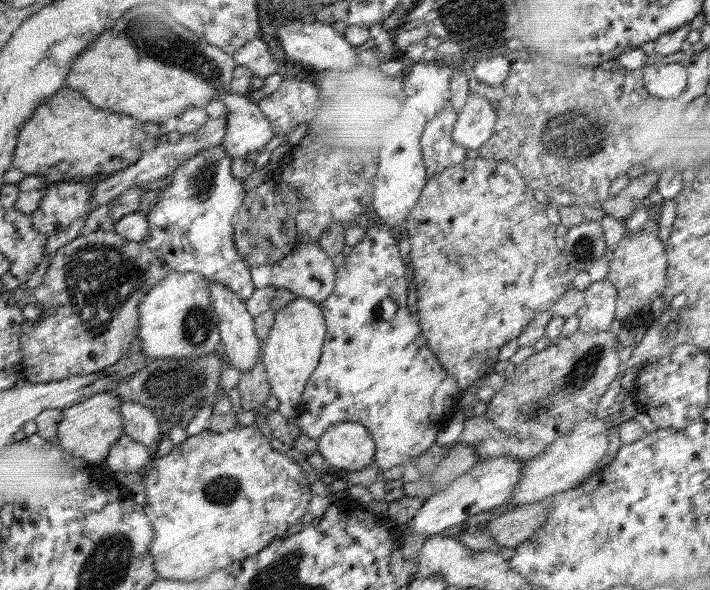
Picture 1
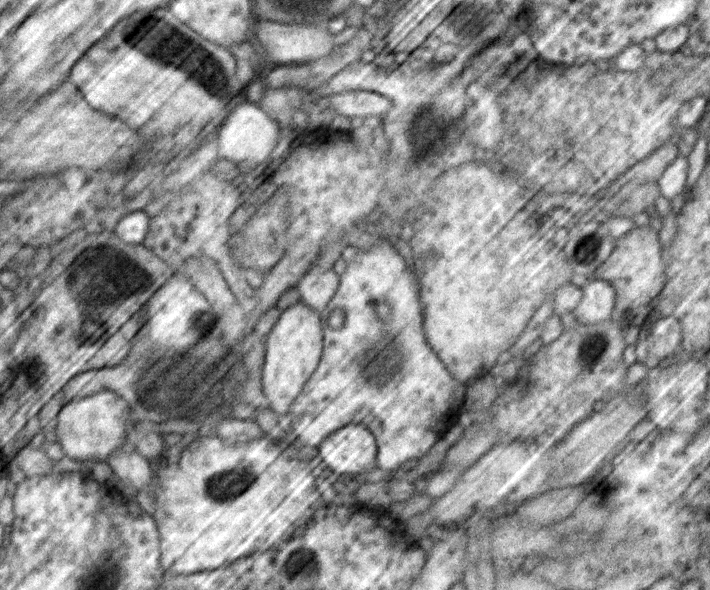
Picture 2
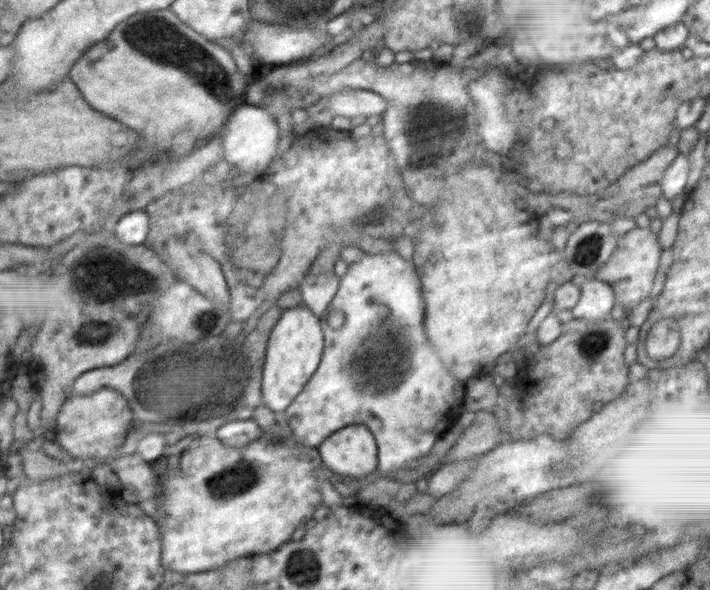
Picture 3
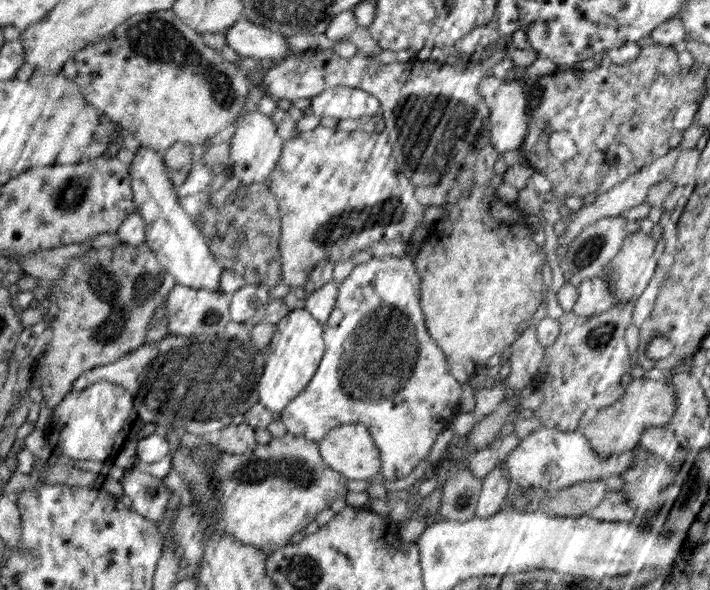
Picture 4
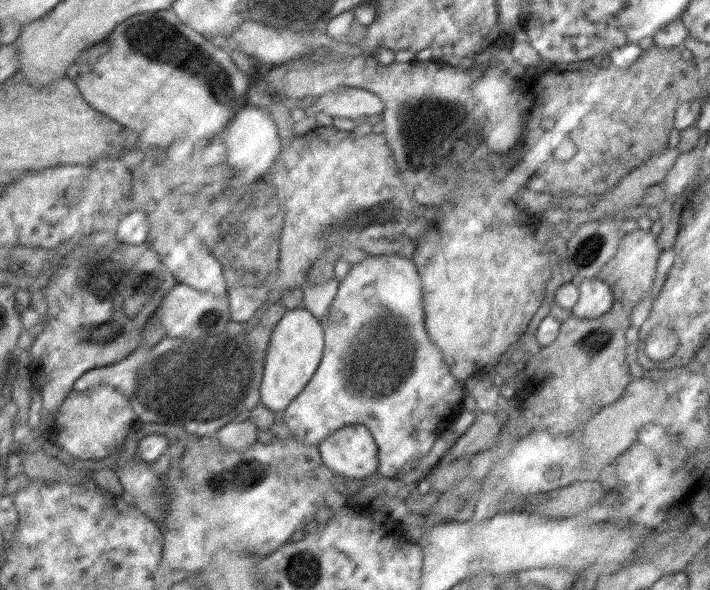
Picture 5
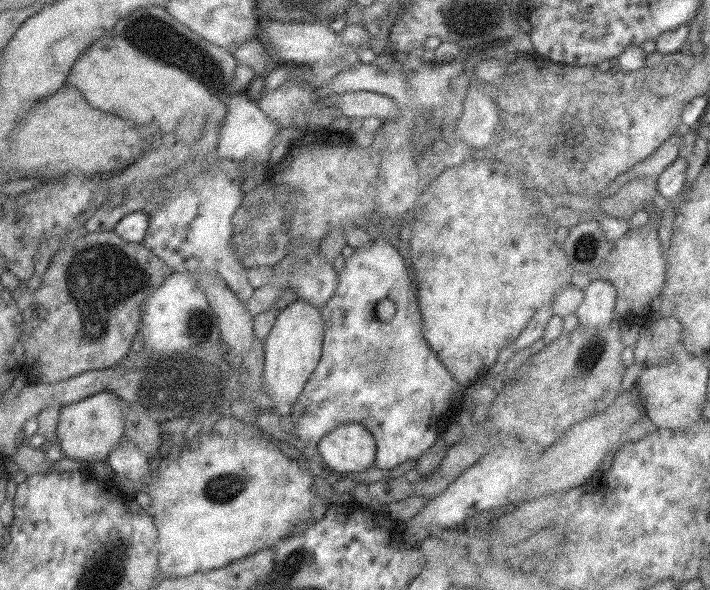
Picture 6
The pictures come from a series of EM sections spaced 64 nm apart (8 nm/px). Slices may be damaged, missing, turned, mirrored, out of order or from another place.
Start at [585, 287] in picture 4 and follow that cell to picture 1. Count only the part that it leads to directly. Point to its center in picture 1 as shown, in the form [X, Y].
[598, 314]

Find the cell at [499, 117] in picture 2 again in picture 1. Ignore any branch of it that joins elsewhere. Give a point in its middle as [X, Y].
[476, 125]

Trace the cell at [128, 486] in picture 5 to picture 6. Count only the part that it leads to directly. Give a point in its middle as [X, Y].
[128, 462]

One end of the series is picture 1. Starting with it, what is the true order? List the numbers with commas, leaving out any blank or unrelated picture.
1, 6, 2, 3, 5, 4

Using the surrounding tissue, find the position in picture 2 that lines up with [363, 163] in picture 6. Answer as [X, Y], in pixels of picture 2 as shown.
[363, 163]

